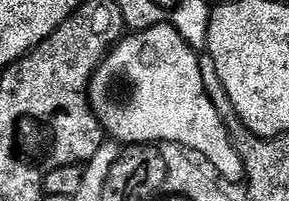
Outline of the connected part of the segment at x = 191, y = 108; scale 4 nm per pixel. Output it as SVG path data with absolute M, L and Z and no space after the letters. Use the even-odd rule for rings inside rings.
M168 22L159 23L157 26L147 29L146 31L138 31L129 33L122 38L121 42L106 55L105 60L97 67L97 72L91 77L89 82L89 104L95 113L95 117L101 123L101 130L105 132L110 140L116 141L121 145L161 145L169 142L177 142L179 145L190 147L198 150L213 166L214 170L226 184L237 185L245 179L245 166L243 165L243 154L233 143L233 139L229 135L227 125L221 118L220 113L215 109L215 105L211 105L211 101L205 92L203 85L203 77L199 69L199 55L196 50L189 47L187 41L178 33L176 28Z

